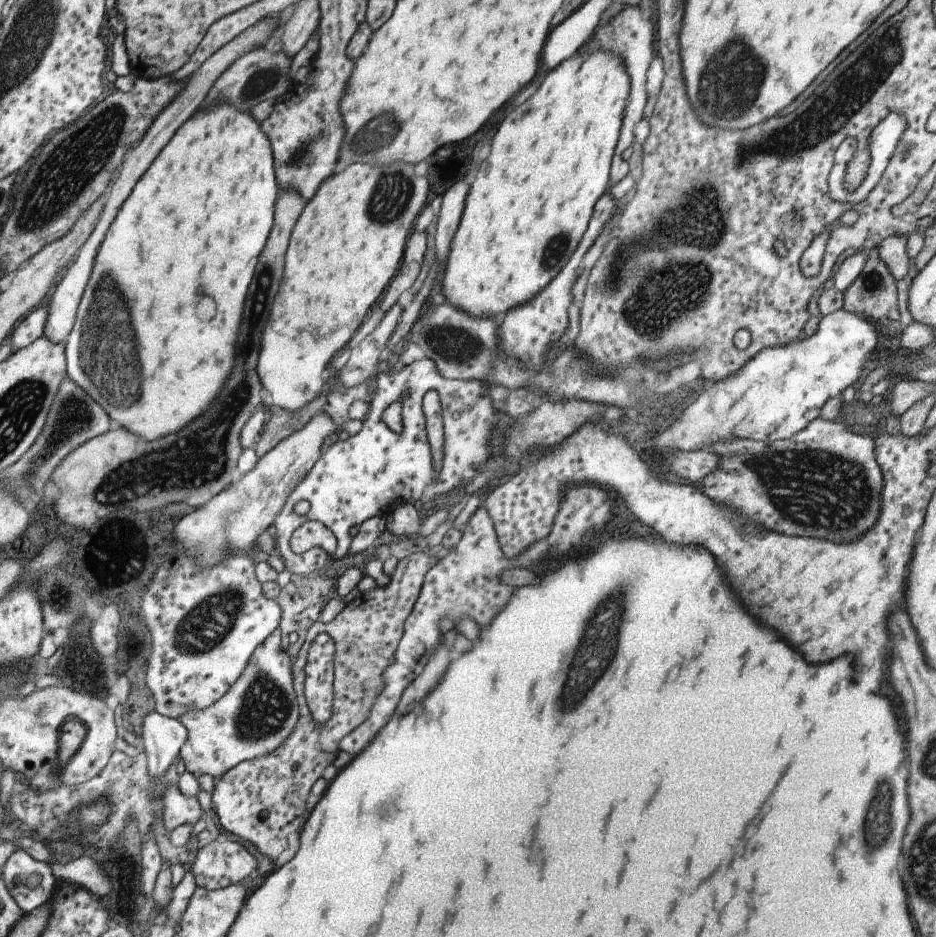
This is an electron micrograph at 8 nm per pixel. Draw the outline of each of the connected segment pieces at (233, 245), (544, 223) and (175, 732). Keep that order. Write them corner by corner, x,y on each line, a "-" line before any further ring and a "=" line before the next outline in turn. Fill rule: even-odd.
222,104
216,108
197,110
184,122
172,136
172,140
166,144
166,148
152,162
152,166
146,170
146,174
140,177
132,189
132,194
120,206
114,222
106,232
104,242
98,247
92,274
84,289
74,326
64,342
68,378
74,384
78,384
84,392
88,392
88,396
92,396
106,410
114,426
126,428
128,432
142,436
142,440
154,442
156,438
176,432
188,422
192,422
198,414
202,414
210,406
210,400
218,394
218,390
222,390
234,362
234,340
242,320
244,298
246,298
250,280
254,276
258,256
264,250
264,244
274,224
274,204
276,204
278,188
278,182
274,178
272,146
268,136
260,130
260,122
250,113
238,112
230,104
-
212,296
216,304
214,316
210,314
-
136,364
140,364
140,382
136,382
=
588,52
588,54
574,54
572,58
568,58
566,62
562,62
556,70
548,72
546,78
542,80
540,88
530,96
530,100
526,100
520,108
512,110
502,126
496,130
496,136
492,140
492,150
486,158
486,164
480,164
474,172
474,181
470,185
466,204
456,230
452,244
450,244
450,254
446,260
446,268
441,273
440,290
441,300
452,304
454,308
460,308
462,312
474,316
474,318
494,318
500,312
507,313
516,306
524,306
530,300
534,300
556,276
566,262
570,260
570,256
574,254
574,250
578,248
578,244
588,228
590,216
594,212
594,206
598,202
598,198
602,198
606,192
610,192
610,196
614,200
625,201
629,195
635,190
637,182
630,174
626,175
618,184
610,184
610,168
612,166
612,158
614,150
620,136
620,128
622,128
622,118
624,118
624,108
630,96
630,78
624,66
624,60
614,54
614,52
=
156,710
144,716
142,730
148,774
152,780
162,778
170,764
180,756
188,732
180,720

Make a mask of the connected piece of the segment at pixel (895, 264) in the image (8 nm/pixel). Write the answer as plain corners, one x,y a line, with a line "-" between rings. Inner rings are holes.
898,234
886,237
877,245
881,259
888,266
895,281
906,278
906,274
908,274
910,262
906,245
907,236

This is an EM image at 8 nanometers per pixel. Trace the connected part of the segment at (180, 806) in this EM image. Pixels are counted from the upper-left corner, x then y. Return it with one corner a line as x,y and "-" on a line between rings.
169,783
159,799
164,805
162,820
166,831
172,832
186,824
194,826
202,818
202,806
197,797
184,795
178,784

